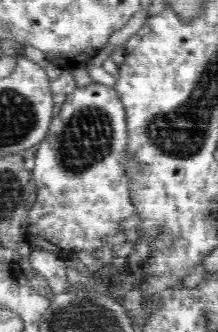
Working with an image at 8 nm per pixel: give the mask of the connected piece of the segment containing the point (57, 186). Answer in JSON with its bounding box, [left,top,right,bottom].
[25,81,134,259]

